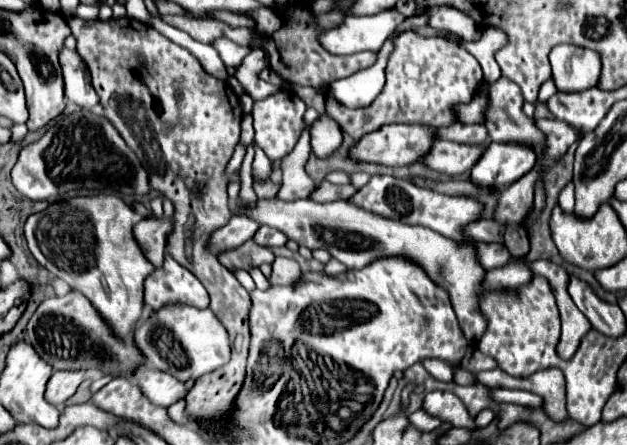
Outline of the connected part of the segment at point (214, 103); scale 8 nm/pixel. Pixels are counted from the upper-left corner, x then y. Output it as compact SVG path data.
M69 17L67 19L75 39L77 39L77 53L85 59L93 87L97 95L101 97L101 103L105 107L105 117L117 127L129 149L139 157L141 165L149 173L149 185L153 189L159 189L167 199L175 203L175 229L169 235L167 241L167 253L173 255L181 265L185 265L195 277L205 285L211 297L211 309L219 317L219 321L225 325L231 341L231 361L223 365L221 369L215 369L213 373L207 373L205 377L199 377L193 385L193 389L187 393L185 401L185 413L191 425L199 425L201 429L235 429L235 399L241 391L243 379L245 379L245 363L249 355L249 305L251 297L243 289L243 285L235 279L235 275L219 263L217 257L213 257L207 251L207 239L213 229L219 229L229 221L231 211L227 207L227 185L229 179L225 177L225 165L231 159L235 145L239 141L239 123L241 123L241 103L237 93L229 89L227 81L221 81L213 75L209 75L197 57L193 57L187 49L175 45L171 39L155 31L151 25L145 25L137 19L121 17L121 19L109 19L109 21L85 21L81 17Z

